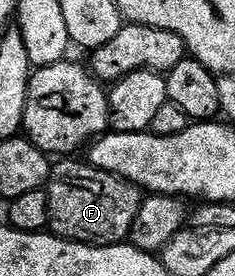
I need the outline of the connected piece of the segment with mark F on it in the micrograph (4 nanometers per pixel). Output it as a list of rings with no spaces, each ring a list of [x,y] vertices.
[[[59,159],[51,166],[51,178],[45,186],[49,199],[50,232],[65,241],[76,241],[82,245],[121,245],[131,236],[133,219],[137,219],[137,211],[141,207],[144,194],[138,185],[121,179],[112,173],[95,169],[89,163],[83,165],[79,159]]]

